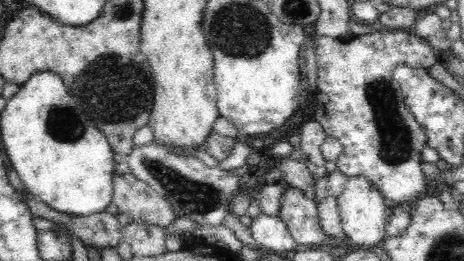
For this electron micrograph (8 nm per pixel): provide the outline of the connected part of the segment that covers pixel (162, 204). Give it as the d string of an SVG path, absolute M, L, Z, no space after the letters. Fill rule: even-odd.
M131 173L114 175L112 204L119 208L120 213L127 213L133 220L161 228L171 226L177 219L171 204L148 183Z

